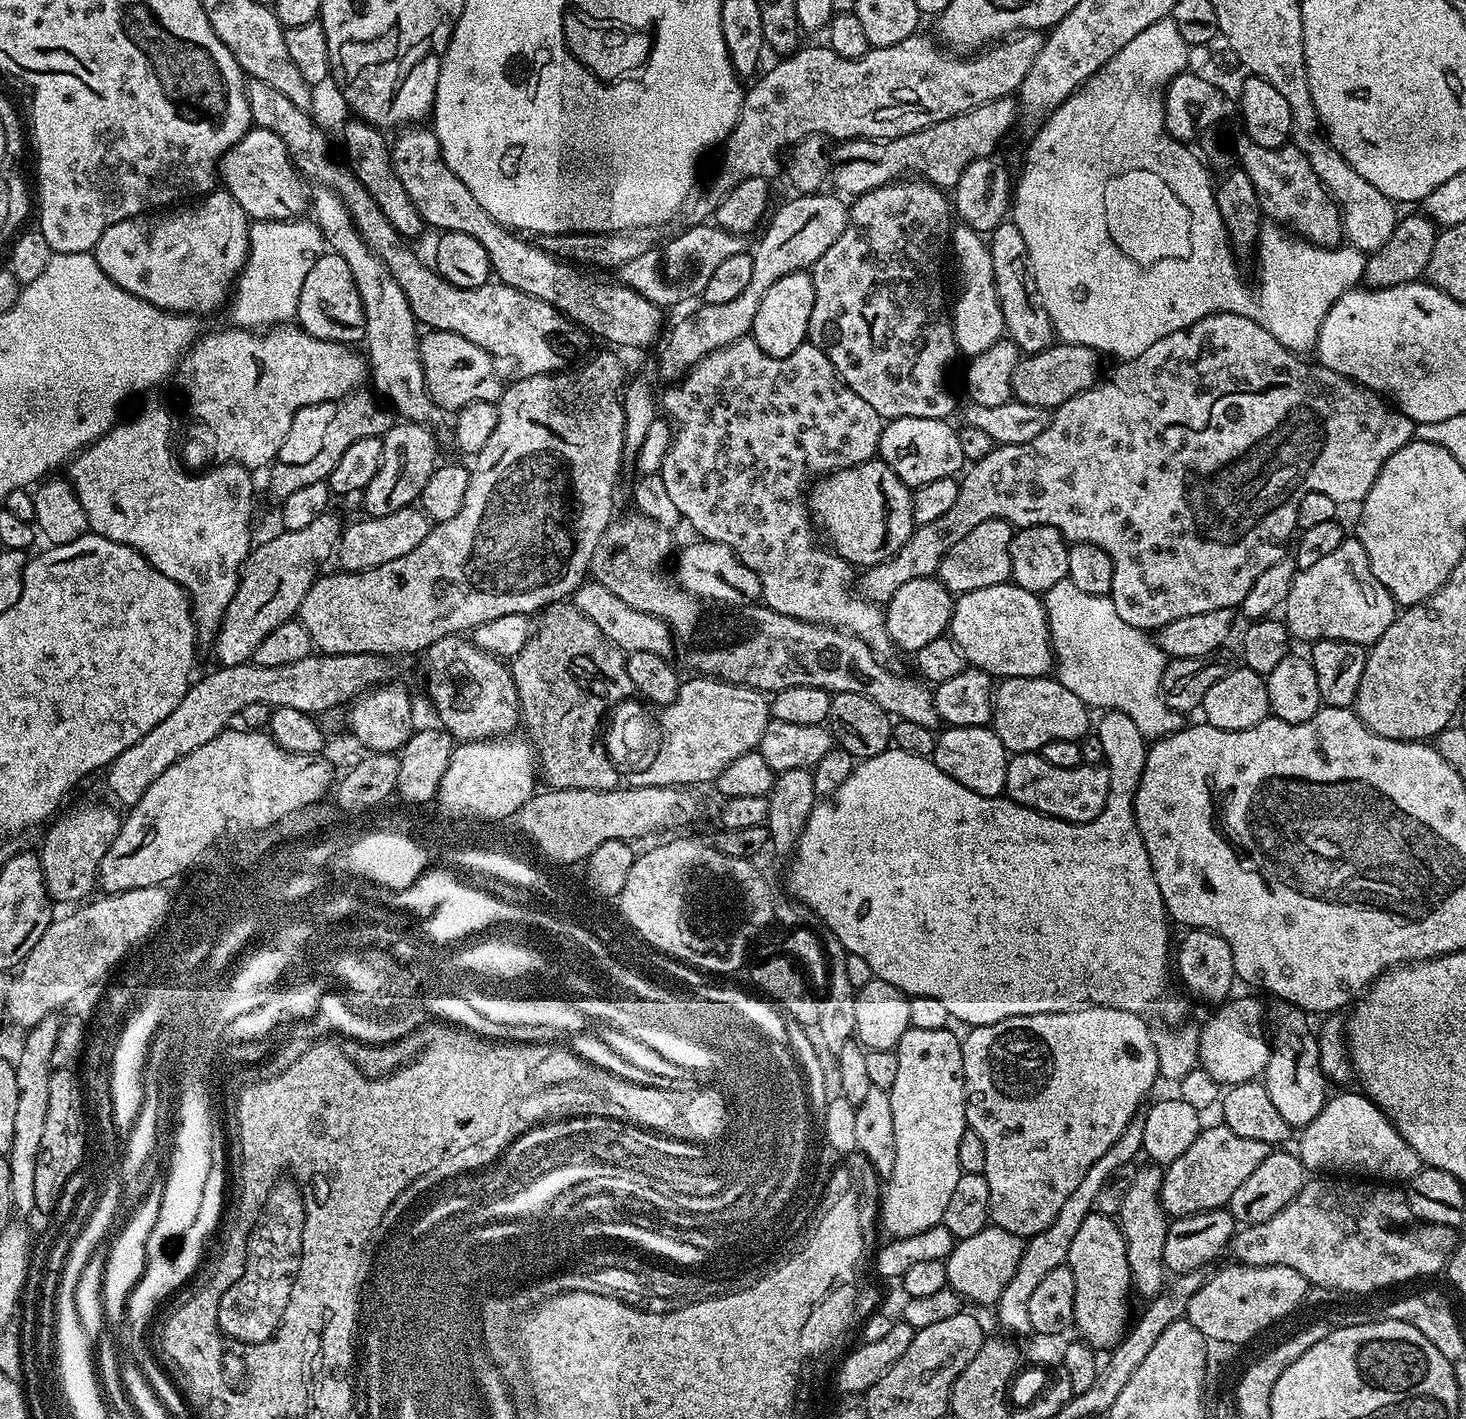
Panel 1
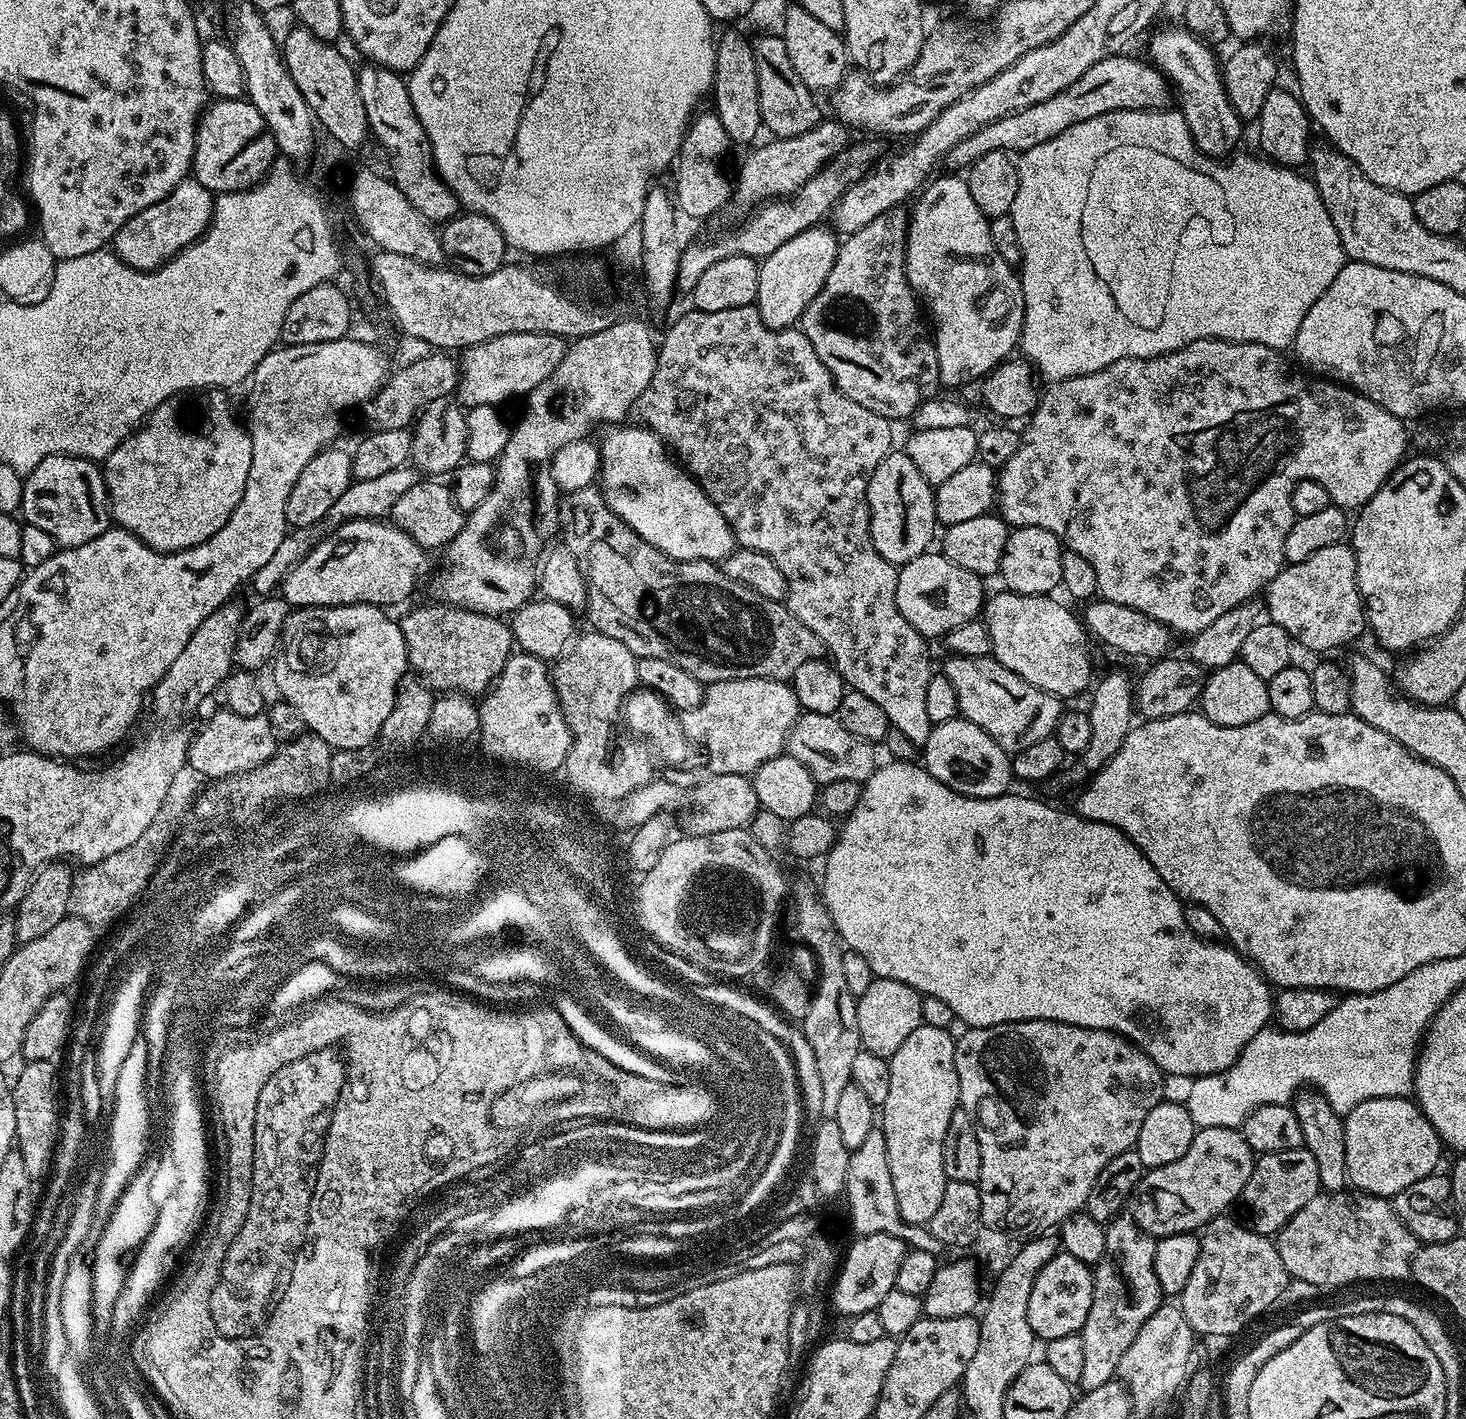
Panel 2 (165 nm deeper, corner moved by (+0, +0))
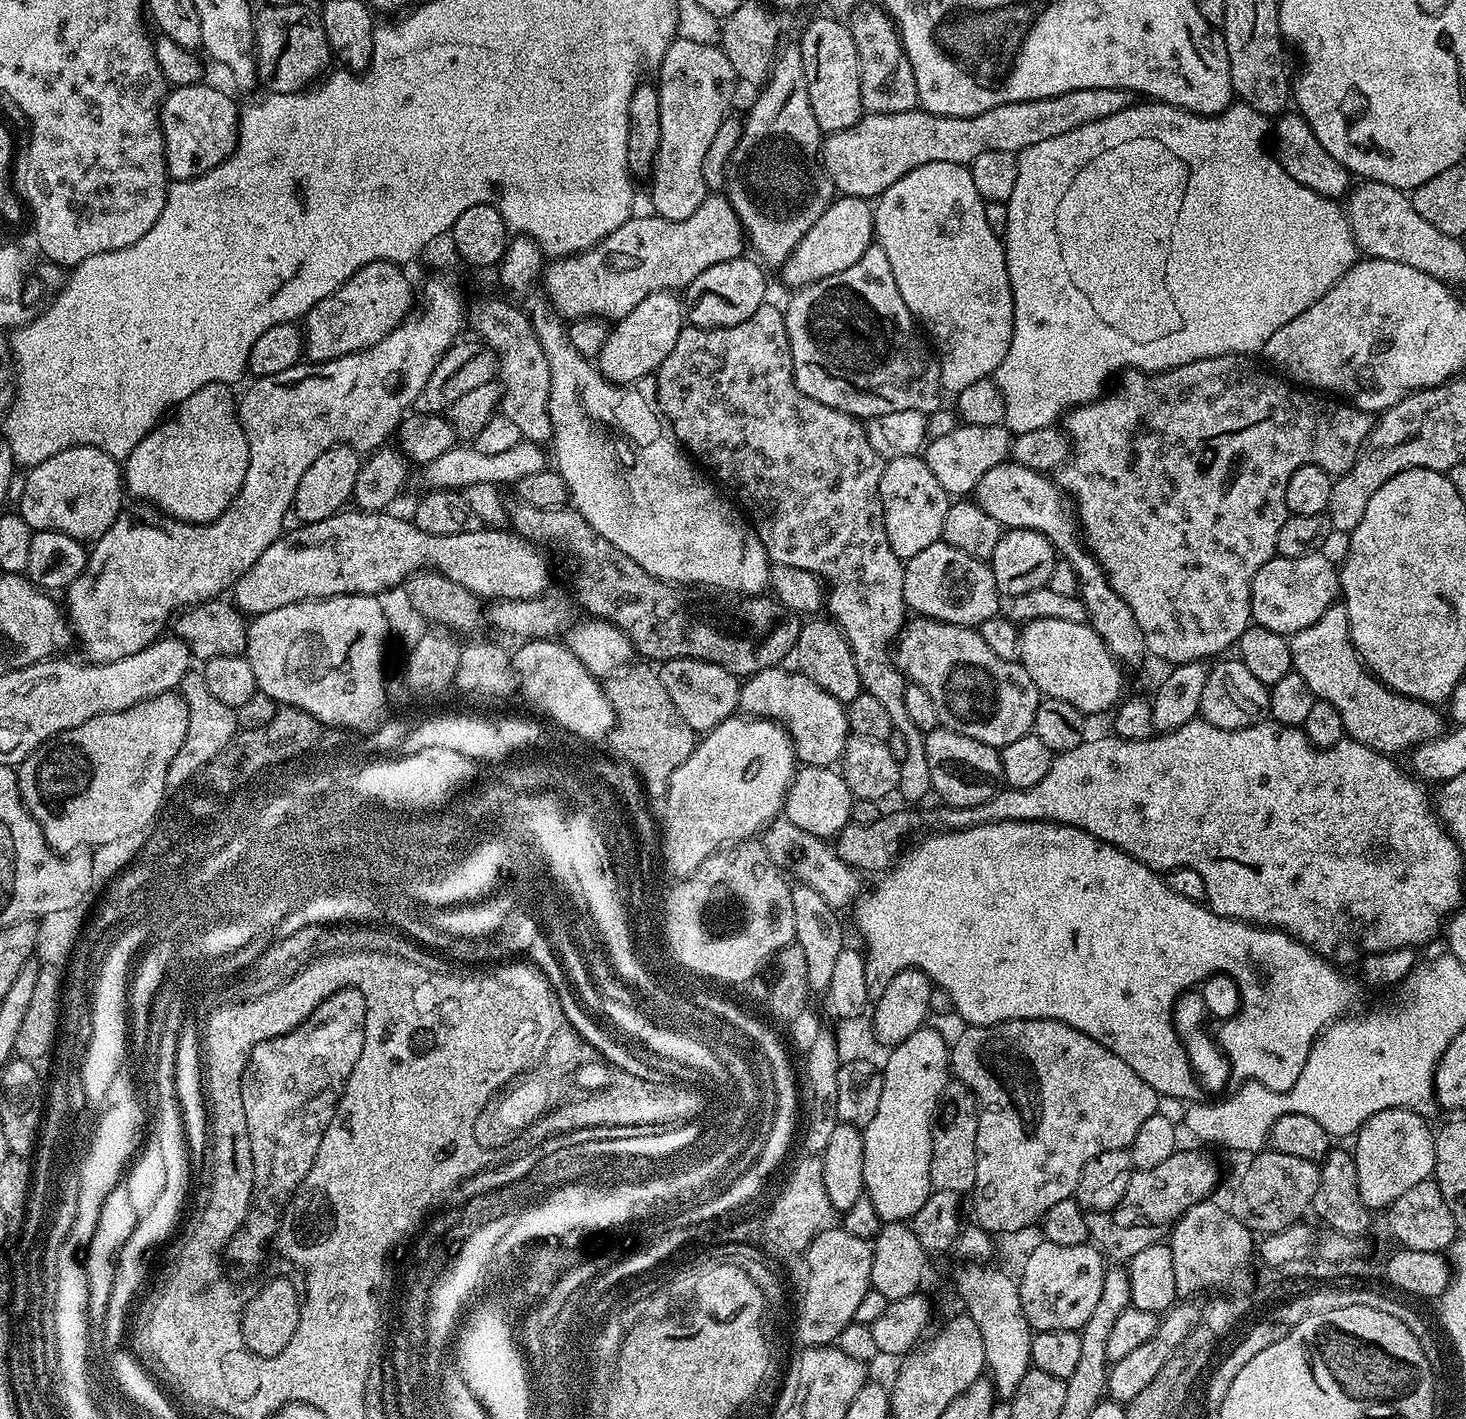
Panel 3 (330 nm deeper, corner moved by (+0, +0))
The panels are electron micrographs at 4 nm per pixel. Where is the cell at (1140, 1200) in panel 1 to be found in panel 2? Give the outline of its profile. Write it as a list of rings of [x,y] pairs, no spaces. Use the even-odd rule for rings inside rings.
[[[1127,1214],[1117,1216],[1104,1228],[1104,1253],[1102,1258],[1096,1261],[1092,1273],[1094,1298],[1090,1302],[1090,1314],[1086,1314],[1084,1327],[1078,1333],[1084,1347],[1084,1364],[1079,1382],[1079,1387],[1084,1392],[1094,1390],[1114,1379],[1120,1370],[1122,1354],[1126,1354],[1130,1342],[1134,1342],[1138,1330],[1146,1326],[1146,1318],[1150,1318],[1150,1314],[1154,1314],[1154,1310],[1158,1310],[1161,1306],[1162,1293],[1158,1286],[1158,1274],[1154,1274],[1155,1249],[1154,1237],[1146,1234]]]

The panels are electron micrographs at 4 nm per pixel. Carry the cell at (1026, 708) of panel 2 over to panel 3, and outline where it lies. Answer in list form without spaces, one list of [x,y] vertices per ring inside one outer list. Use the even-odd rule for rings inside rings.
[[[923,618],[909,619],[895,641],[894,663],[911,683],[922,686],[922,690],[926,690],[926,694],[930,694],[934,707],[938,709],[938,718],[941,725],[952,732],[966,734],[966,738],[974,738],[978,742],[986,742],[986,746],[999,750],[1010,742],[1015,742],[1016,739],[1029,735],[1033,731],[1032,723],[1042,699],[1040,687],[1030,678],[1030,674],[1024,669],[1023,664],[1019,662],[1006,662],[1006,658],[998,658],[998,654],[994,654],[994,650],[990,650],[990,646],[986,646],[986,642],[981,638],[979,631],[975,627],[964,628],[961,624],[947,624],[946,622]]]

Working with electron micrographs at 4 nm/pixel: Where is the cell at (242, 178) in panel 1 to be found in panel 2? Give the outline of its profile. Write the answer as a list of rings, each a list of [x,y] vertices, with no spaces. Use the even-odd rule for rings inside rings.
[[[213,99],[196,125],[191,175],[213,194],[241,192],[259,184],[277,159],[274,138],[266,131],[262,114],[247,99]]]

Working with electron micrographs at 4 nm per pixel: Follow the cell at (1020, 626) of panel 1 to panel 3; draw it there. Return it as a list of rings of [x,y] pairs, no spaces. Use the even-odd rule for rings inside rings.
[[[1038,618],[1034,622],[1020,628],[1020,659],[1030,678],[1040,687],[1045,697],[1070,702],[1082,713],[1108,712],[1121,703],[1124,692],[1124,676],[1121,665],[1102,642],[1099,634],[1092,629],[1092,625],[1085,622],[1062,622],[1062,618]]]

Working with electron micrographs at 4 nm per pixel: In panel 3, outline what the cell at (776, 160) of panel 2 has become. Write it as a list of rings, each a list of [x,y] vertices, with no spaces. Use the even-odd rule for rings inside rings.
[[[1094,86],[1086,90],[1070,90],[1066,94],[1038,98],[1030,102],[1006,102],[1006,106],[994,106],[994,110],[986,110],[970,118],[950,118],[923,110],[906,113],[869,112],[861,115],[854,126],[841,132],[827,133],[822,140],[820,158],[824,169],[828,171],[828,177],[832,179],[833,189],[839,195],[878,198],[887,188],[894,186],[898,178],[910,174],[910,170],[918,166],[926,166],[930,162],[954,162],[970,166],[974,158],[979,158],[989,150],[1019,154],[1030,146],[1038,146],[1038,142],[1058,138],[1058,134],[1070,134],[1070,130],[1078,130],[1078,126],[1086,126],[1086,122],[1098,122],[1101,118],[1110,118],[1110,114],[1118,114],[1122,110],[1131,108],[1137,100],[1137,93],[1127,92],[1124,88]]]

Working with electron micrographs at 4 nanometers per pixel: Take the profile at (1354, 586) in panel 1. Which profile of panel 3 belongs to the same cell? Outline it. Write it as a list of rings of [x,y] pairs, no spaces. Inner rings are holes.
[[[1315,552],[1302,558],[1273,556],[1252,579],[1250,606],[1253,621],[1266,630],[1274,630],[1286,637],[1314,626],[1332,604],[1337,603],[1340,591],[1340,573],[1324,554]]]

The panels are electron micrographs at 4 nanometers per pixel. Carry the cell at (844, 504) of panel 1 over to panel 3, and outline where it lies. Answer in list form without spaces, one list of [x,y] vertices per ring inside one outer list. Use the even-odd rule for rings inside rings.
[[[919,455],[894,458],[885,463],[880,479],[880,497],[886,538],[890,542],[890,550],[894,550],[898,559],[906,562],[941,539],[942,522],[946,522],[950,497],[946,490],[942,490],[938,478],[930,474],[930,466],[926,466]]]

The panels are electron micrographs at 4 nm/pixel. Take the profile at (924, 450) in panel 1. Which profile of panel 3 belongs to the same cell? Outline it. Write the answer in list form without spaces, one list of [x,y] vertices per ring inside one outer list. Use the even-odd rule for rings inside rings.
[[[961,423],[951,434],[928,440],[922,459],[926,466],[930,466],[930,474],[938,478],[942,490],[946,490],[949,497],[964,498],[975,493],[978,481],[982,479],[982,474],[986,474],[986,470],[991,470],[1009,459],[1011,446],[1012,436],[1004,424],[974,426]]]

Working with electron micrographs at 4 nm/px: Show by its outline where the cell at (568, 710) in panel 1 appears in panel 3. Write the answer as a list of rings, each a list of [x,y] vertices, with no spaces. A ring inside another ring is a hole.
[[[636,668],[607,677],[603,685],[610,706],[616,715],[616,724],[606,741],[612,747],[611,755],[628,765],[643,781],[643,790],[649,797],[662,798],[668,792],[674,770],[690,758],[698,743],[698,733],[690,730],[670,702],[659,675],[648,668]]]

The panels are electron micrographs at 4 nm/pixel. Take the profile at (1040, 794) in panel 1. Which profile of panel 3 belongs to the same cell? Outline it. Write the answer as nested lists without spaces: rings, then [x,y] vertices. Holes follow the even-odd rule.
[[[1005,462],[986,470],[978,481],[974,499],[979,508],[986,510],[994,522],[1005,529],[1029,528],[1038,530],[1056,547],[1057,553],[1074,566],[1080,579],[1079,598],[1084,604],[1087,623],[1102,638],[1102,642],[1112,651],[1121,665],[1136,668],[1144,659],[1149,659],[1150,653],[1146,646],[1146,638],[1142,638],[1142,630],[1130,606],[1118,598],[1114,586],[1110,586],[1108,575],[1102,566],[1092,557],[1091,552],[1084,546],[1077,521],[1074,519],[1074,508],[1069,497],[1060,491],[1055,479],[1045,473],[1026,470],[1026,466],[1018,466]]]

